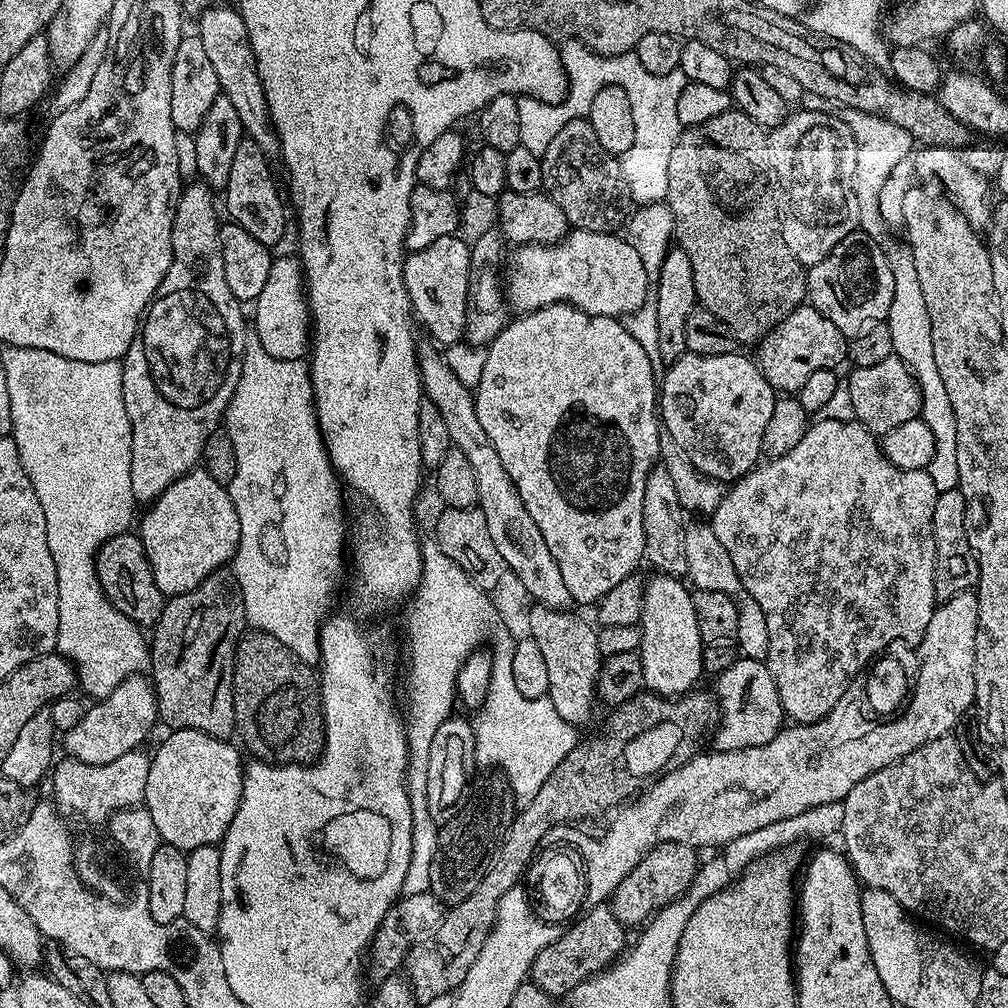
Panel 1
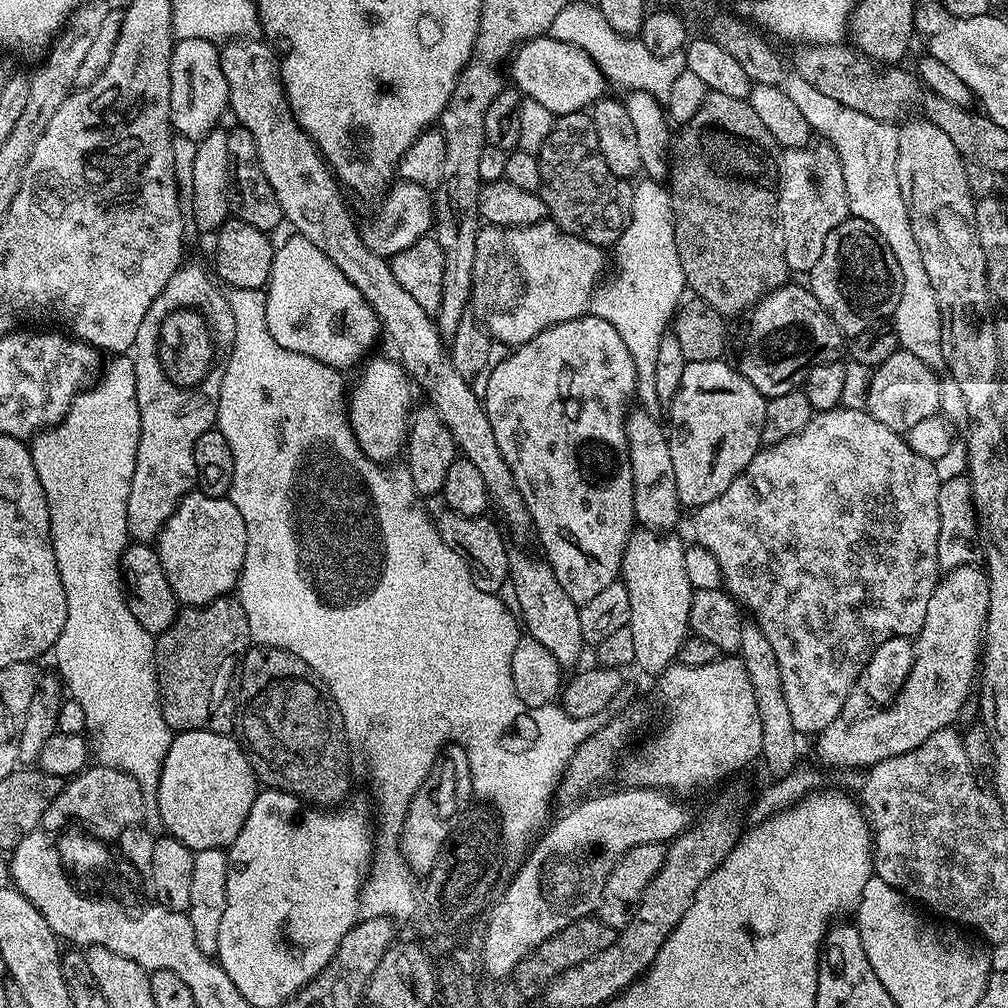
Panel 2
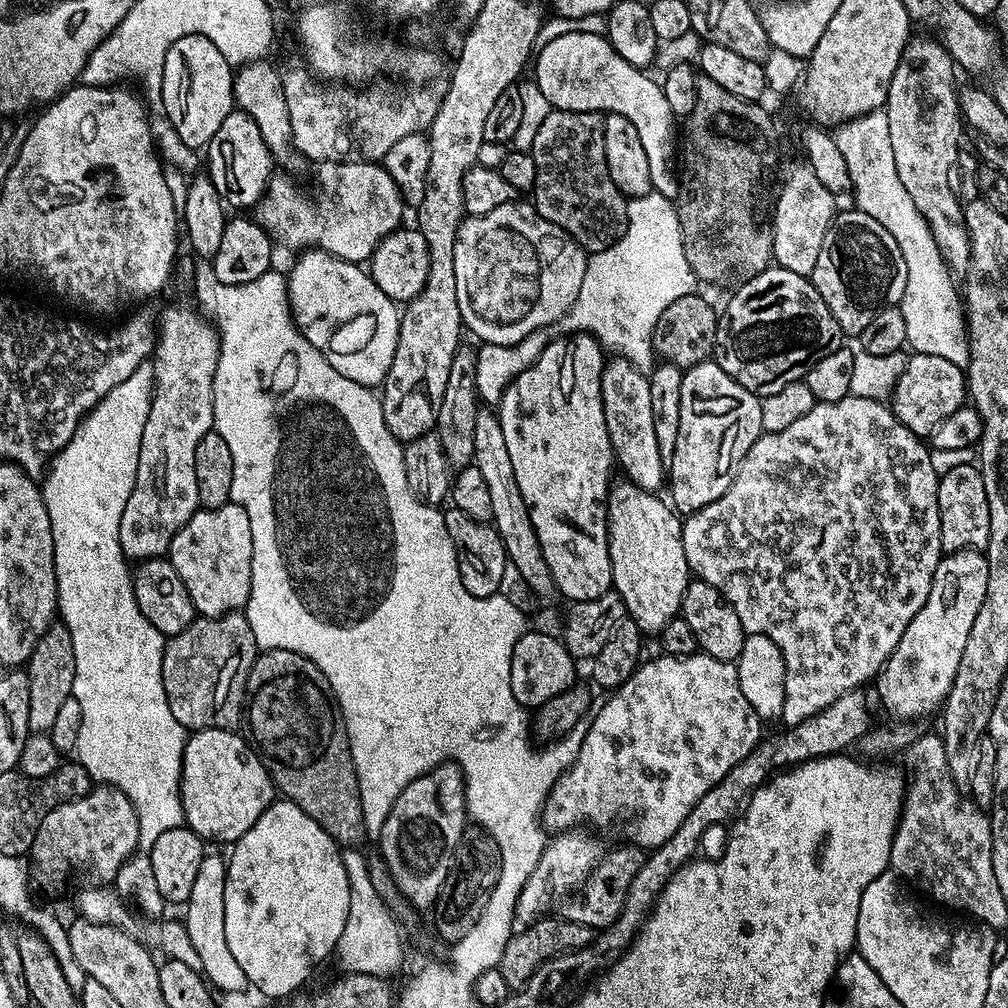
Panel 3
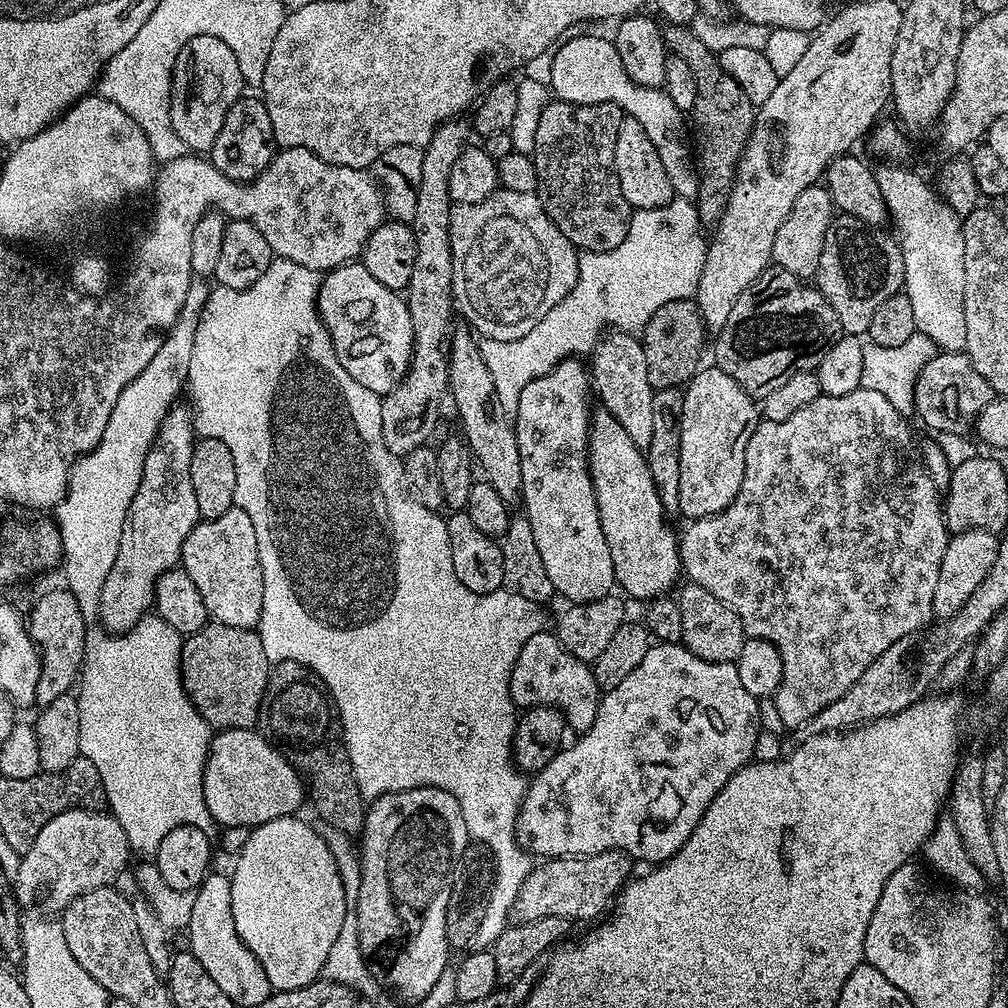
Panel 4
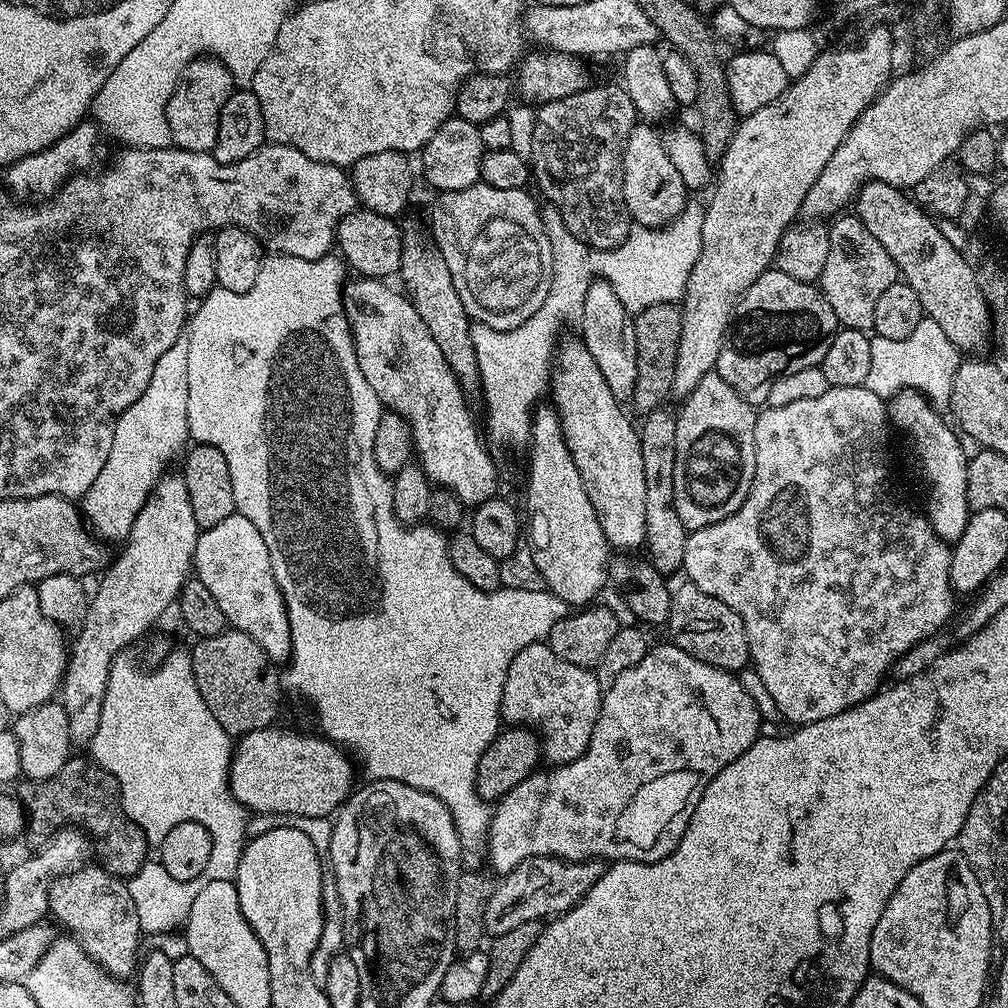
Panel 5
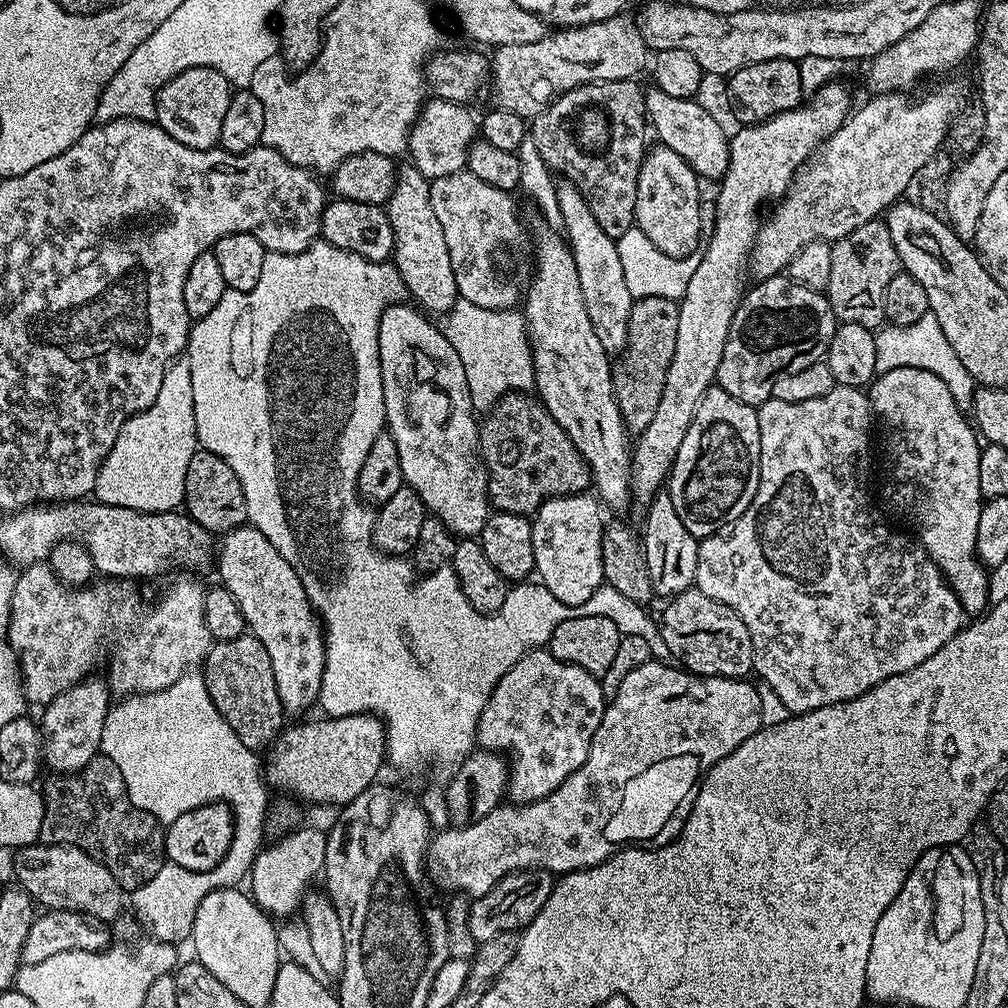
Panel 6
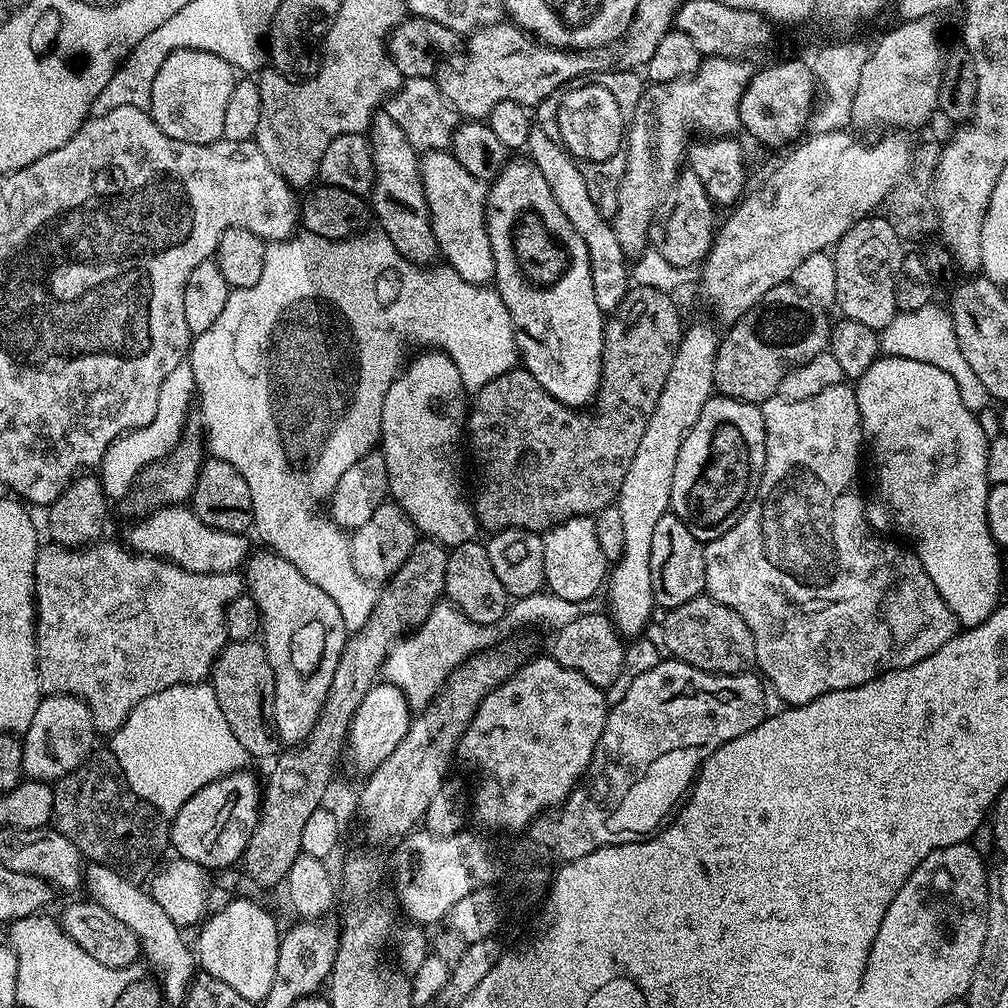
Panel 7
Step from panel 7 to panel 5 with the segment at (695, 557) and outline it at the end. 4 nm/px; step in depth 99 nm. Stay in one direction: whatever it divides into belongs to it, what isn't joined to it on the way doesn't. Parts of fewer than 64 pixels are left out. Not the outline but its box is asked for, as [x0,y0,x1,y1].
[639,406,689,574]

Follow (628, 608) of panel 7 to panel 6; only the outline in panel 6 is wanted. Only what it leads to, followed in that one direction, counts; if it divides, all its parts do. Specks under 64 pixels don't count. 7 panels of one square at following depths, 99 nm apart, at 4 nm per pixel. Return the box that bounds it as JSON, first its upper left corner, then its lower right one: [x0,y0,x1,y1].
[631,84,853,510]

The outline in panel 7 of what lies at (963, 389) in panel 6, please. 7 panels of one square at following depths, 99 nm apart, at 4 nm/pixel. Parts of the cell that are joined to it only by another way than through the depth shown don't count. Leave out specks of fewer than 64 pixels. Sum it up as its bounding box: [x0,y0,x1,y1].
[879,302,991,413]

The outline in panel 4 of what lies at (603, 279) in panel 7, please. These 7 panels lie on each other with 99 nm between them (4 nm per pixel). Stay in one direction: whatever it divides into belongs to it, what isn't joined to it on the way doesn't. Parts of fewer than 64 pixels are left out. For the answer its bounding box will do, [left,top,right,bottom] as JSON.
[590,330,654,450]

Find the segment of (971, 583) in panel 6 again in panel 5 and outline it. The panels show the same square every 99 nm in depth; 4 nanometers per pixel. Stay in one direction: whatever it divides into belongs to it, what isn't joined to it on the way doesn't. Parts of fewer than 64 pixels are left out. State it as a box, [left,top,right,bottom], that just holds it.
[887,388,970,542]

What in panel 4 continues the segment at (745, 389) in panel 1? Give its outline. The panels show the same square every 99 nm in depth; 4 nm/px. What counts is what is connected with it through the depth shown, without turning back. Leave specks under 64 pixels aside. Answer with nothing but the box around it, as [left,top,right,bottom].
[678,367,758,520]

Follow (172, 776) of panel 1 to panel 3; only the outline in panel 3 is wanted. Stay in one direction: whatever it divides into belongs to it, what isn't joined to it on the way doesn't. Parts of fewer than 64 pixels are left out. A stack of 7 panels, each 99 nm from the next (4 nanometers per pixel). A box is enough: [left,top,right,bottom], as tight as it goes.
[180,728,278,846]

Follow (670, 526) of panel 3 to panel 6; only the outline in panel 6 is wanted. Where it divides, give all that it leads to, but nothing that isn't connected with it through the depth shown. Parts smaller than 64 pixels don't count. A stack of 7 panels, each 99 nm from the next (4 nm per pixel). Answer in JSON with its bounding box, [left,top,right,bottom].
[522,226,633,508]

